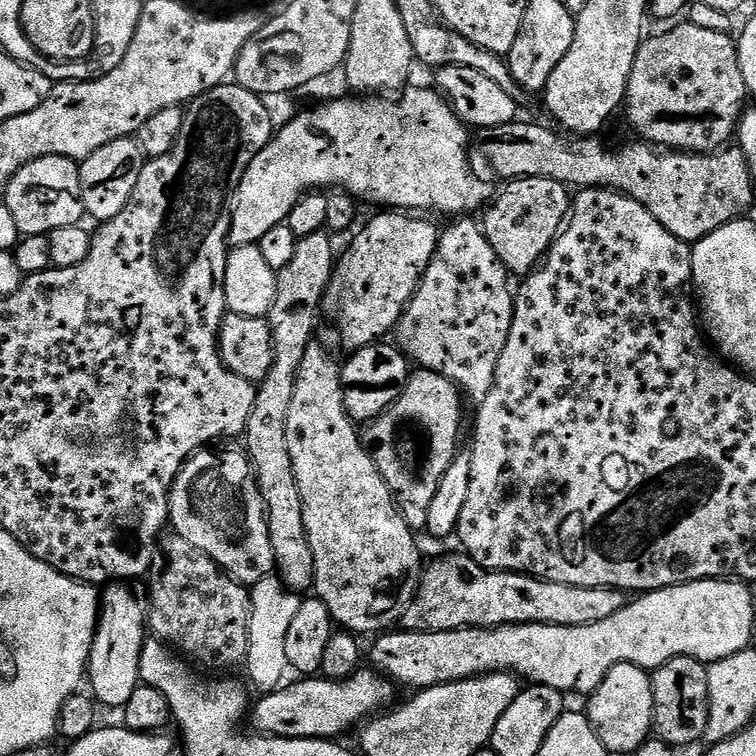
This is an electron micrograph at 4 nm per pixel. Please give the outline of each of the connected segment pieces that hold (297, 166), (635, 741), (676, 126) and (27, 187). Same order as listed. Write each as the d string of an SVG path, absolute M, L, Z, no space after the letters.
M409 87L399 98L381 98L379 95L372 94L367 98L352 98L356 100L332 100L329 104L320 104L317 108L312 108L309 112L304 112L301 116L294 117L289 124L284 124L281 128L279 125L278 131L273 135L269 144L256 155L254 162L250 162L250 166L238 186L234 203L232 204L232 229L228 235L229 245L232 248L241 248L247 244L259 244L262 234L266 234L269 230L274 230L274 226L287 221L290 210L294 210L294 206L299 202L301 196L317 190L343 190L347 195L356 197L357 201L365 202L364 200L369 200L372 204L384 204L380 206L388 210L415 210L420 214L428 214L428 211L433 208L436 212L445 212L446 215L452 216L448 218L460 218L465 214L476 214L472 213L476 211L479 213L493 199L494 191L492 192L491 186L486 181L479 180L479 178L484 178L477 175L474 168L474 173L472 173L472 168L468 165L468 152L470 156L470 144L468 148L469 125L460 119L452 105L444 99L443 95L435 87L411 88Z
M633 664L614 666L614 670L610 670L596 691L591 693L589 700L592 701L586 707L586 715L609 753L631 754L653 735L654 690L652 677L645 669Z
M684 22L677 28L672 28L669 32L664 32L661 36L649 35L641 43L638 54L634 58L634 70L630 74L628 83L628 95L626 97L626 112L628 108L628 120L632 123L632 128L637 132L641 141L647 142L653 146L663 146L668 150L683 150L686 152L719 152L729 143L728 140L737 135L740 117L746 111L746 103L749 99L748 83L742 76L742 66L738 64L738 50L736 49L736 40L729 33L719 32L718 30L706 30L702 26L694 26L691 22Z
M47 156L22 166L22 170L14 174L2 202L10 214L14 214L14 222L18 222L21 237L42 236L62 226L80 224L86 213L77 161L61 156Z

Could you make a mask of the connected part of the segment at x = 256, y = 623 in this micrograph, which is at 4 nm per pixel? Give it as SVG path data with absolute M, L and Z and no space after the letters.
M273 574L262 578L257 584L251 585L252 613L250 614L250 646L248 647L248 659L246 669L248 676L252 679L251 687L257 688L257 693L267 694L275 692L277 688L285 683L284 675L289 675L288 659L286 658L286 630L290 630L290 622L294 622L294 614L298 614L298 606L301 597L293 592L279 575Z

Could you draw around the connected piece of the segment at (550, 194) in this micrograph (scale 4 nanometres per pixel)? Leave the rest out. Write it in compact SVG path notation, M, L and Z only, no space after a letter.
M523 176L521 180L507 181L505 188L508 189L501 196L499 193L491 207L483 213L482 227L509 273L516 275L517 272L520 278L524 278L547 257L548 249L569 219L573 197L569 185L554 182L550 178Z

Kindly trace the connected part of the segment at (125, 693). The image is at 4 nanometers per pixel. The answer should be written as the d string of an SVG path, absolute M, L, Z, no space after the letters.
M112 586L103 593L100 620L96 624L96 637L86 673L87 683L92 683L91 695L103 707L105 704L116 710L123 710L126 702L130 702L130 694L142 684L140 659L146 639L146 608L128 588L131 587Z

